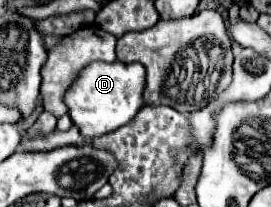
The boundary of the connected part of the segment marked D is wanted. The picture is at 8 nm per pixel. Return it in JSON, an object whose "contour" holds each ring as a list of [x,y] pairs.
{"contour":[[[96,61],[84,69],[84,75],[76,79],[66,95],[66,105],[72,121],[80,127],[86,139],[106,135],[118,127],[130,123],[136,113],[144,107],[144,87],[146,87],[146,69],[140,63],[104,63]]]}

